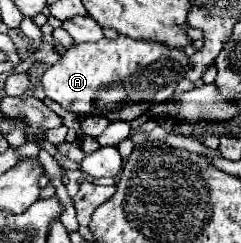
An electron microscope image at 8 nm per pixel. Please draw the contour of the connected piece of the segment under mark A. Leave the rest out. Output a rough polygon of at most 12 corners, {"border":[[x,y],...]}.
{"border":[[119,34],[41,78],[69,112],[115,122],[167,102],[183,50]]}

